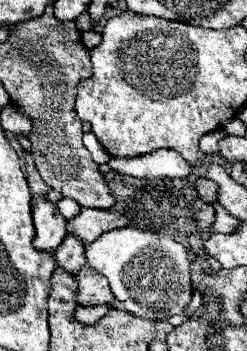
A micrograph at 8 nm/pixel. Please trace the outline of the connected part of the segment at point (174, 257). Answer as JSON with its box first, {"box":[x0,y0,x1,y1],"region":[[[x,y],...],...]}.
{"box":[86,226,192,320],"region":[[[130,226],[110,230],[86,246],[86,260],[96,272],[108,278],[114,306],[120,310],[148,320],[166,320],[174,314],[186,314],[186,306],[192,298],[190,254],[168,234]]]}

